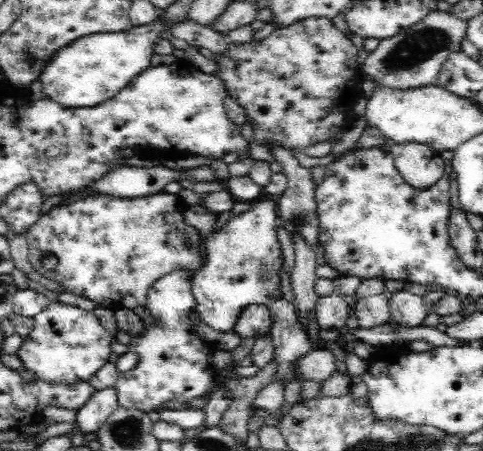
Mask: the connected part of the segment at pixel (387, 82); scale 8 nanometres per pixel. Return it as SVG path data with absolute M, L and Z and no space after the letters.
M430 11L428 16L401 30L390 38L380 39L378 47L369 52L363 61L363 71L372 78L377 88L386 90L412 90L430 86L446 55L461 49L460 40L465 37L466 20L454 18L446 11Z

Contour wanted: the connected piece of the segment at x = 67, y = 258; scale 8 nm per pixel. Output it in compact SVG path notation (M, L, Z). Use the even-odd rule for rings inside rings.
M163 189L145 197L120 198L111 194L94 193L61 207L54 206L28 228L28 264L37 275L57 282L64 291L84 298L99 308L113 311L146 308L148 294L160 278L177 271L194 275L203 266L202 236L194 226L184 221L187 205L177 195ZM46 253L58 257L57 269L48 273L40 264Z

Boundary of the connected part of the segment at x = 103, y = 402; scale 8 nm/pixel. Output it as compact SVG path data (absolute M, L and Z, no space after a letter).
M115 386L104 388L92 394L90 400L75 412L75 424L83 434L98 430L106 422L107 416L119 407L119 397Z

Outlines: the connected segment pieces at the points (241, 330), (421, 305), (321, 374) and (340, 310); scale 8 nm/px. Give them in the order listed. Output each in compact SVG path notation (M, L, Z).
M253 305L246 307L234 326L233 332L240 340L260 339L271 335L272 328L273 317L270 310L263 305Z
M404 290L388 299L391 319L398 327L422 327L431 312L430 305L420 296L414 296Z
M313 348L300 362L296 362L296 369L302 371L305 380L327 382L338 372L338 363L334 356L328 348Z
M335 292L331 296L321 297L318 300L315 316L320 329L344 331L347 328L349 308L346 300Z

